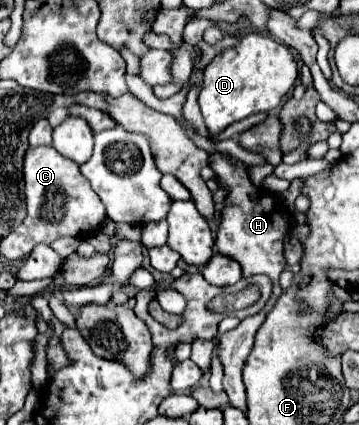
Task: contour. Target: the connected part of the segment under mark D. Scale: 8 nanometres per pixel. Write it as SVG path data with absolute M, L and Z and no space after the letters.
M260 33L244 35L236 47L220 53L204 69L204 87L200 91L198 105L208 133L218 135L234 121L276 109L282 97L292 89L296 77L298 65L286 45Z

